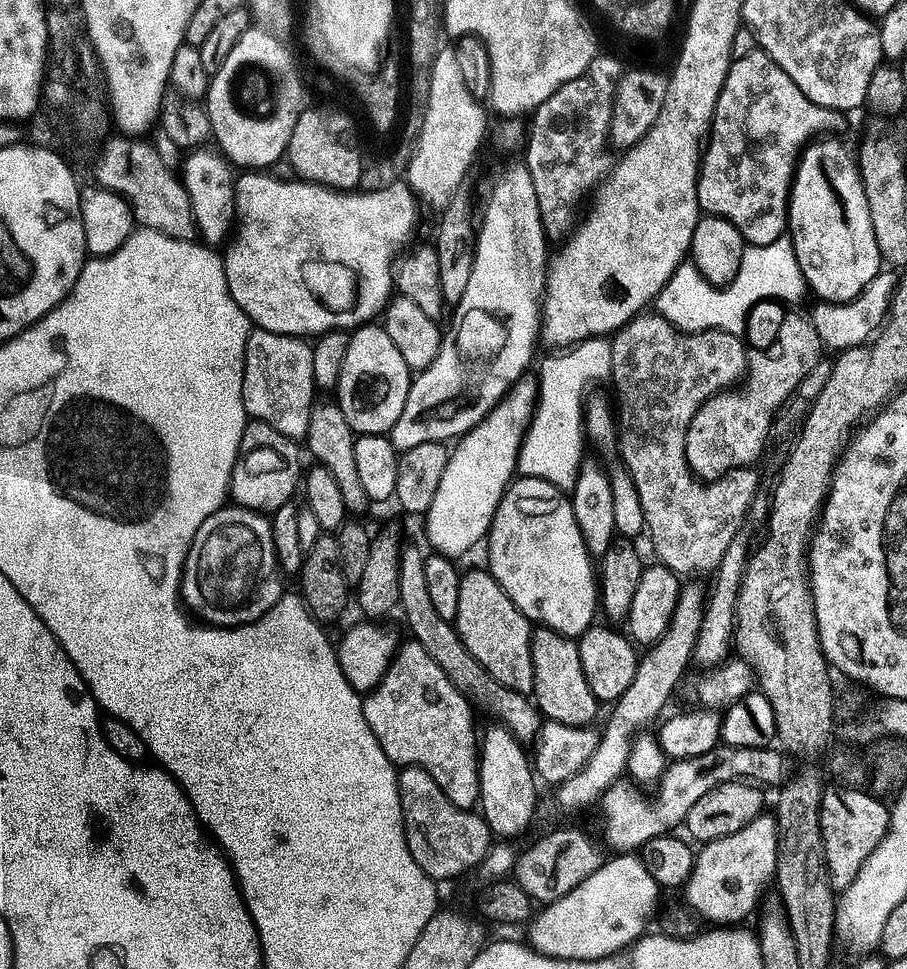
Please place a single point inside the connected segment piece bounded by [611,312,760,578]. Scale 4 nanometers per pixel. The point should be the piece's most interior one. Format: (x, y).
(693, 523)

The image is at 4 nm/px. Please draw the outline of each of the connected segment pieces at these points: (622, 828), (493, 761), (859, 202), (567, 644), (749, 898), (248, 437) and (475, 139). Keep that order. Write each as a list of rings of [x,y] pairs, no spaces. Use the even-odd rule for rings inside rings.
[[[725,744],[687,760],[673,761],[658,783],[658,800],[652,805],[640,794],[639,787],[619,780],[600,799],[604,814],[604,838],[615,855],[631,855],[656,837],[671,835],[685,823],[690,810],[708,792],[725,783],[747,780],[764,786],[781,785],[787,777],[783,755],[771,749],[734,748]]]
[[[492,726],[488,733],[483,733],[480,754],[480,802],[484,820],[490,826],[493,837],[503,838],[505,841],[515,841],[515,836],[520,836],[528,828],[532,815],[536,812],[536,784],[538,777],[534,771],[533,761],[529,753],[524,753],[525,745],[515,740],[503,726]]]
[[[820,138],[804,149],[800,163],[796,166],[796,178],[792,182],[792,195],[788,197],[788,232],[792,245],[795,246],[796,257],[800,263],[800,269],[804,275],[804,281],[808,283],[813,293],[820,292],[819,299],[829,304],[851,304],[857,300],[882,274],[882,259],[878,250],[877,239],[874,234],[874,222],[871,221],[870,206],[867,204],[867,194],[863,186],[863,178],[860,176],[860,166],[854,152],[844,148],[840,138]]]
[[[540,626],[532,633],[532,657],[534,658],[534,703],[549,721],[568,724],[570,727],[588,726],[599,714],[601,705],[586,682],[582,670],[580,645],[573,637],[562,636],[549,628]],[[551,688],[568,688],[569,692],[548,692]]]
[[[772,816],[758,817],[739,833],[705,843],[701,850],[695,857],[694,870],[684,886],[685,905],[701,921],[714,923],[711,925],[741,925],[738,923],[759,909],[764,886],[775,879],[778,821]]]
[[[249,423],[248,429],[244,431],[244,440],[240,443],[240,456],[232,471],[231,499],[241,508],[261,514],[269,511],[268,504],[272,510],[277,510],[295,501],[296,492],[298,496],[302,484],[300,448],[297,441],[278,434],[274,426]]]
[[[441,47],[437,51],[436,60],[432,64],[432,77],[431,77],[431,94],[430,98],[428,99],[428,106],[427,106],[427,114],[426,118],[423,122],[422,134],[419,136],[419,142],[416,144],[416,150],[413,153],[412,160],[409,165],[407,165],[406,172],[408,172],[408,177],[406,177],[406,182],[409,188],[412,189],[413,192],[416,193],[417,199],[424,205],[424,203],[430,207],[437,210],[437,212],[444,211],[452,202],[454,196],[457,193],[457,190],[461,188],[461,186],[467,181],[467,174],[470,168],[474,164],[474,160],[478,156],[478,152],[484,142],[484,138],[488,132],[490,132],[490,126],[488,130],[488,116],[489,113],[487,109],[483,108],[483,106],[476,100],[475,96],[472,94],[469,86],[468,80],[466,78],[466,74],[464,72],[464,68],[462,66],[462,62],[457,54],[457,52],[452,48],[444,48]]]

